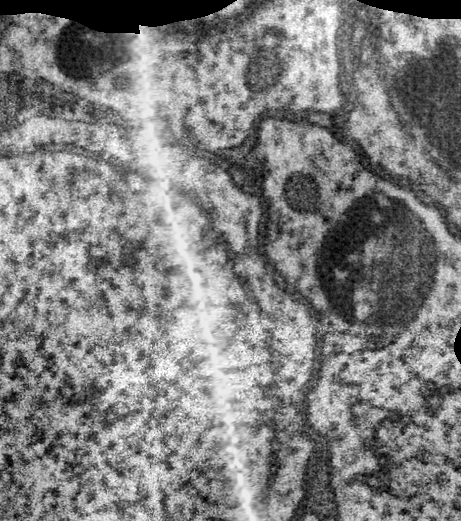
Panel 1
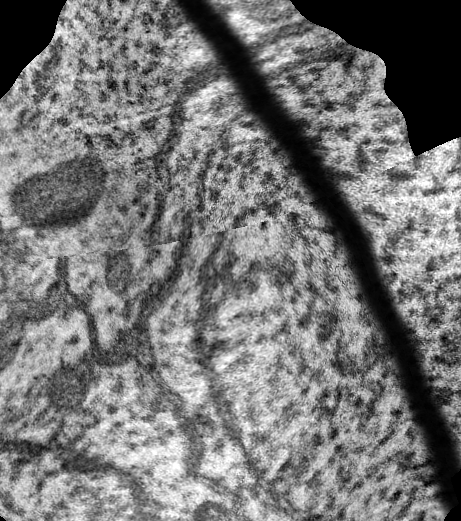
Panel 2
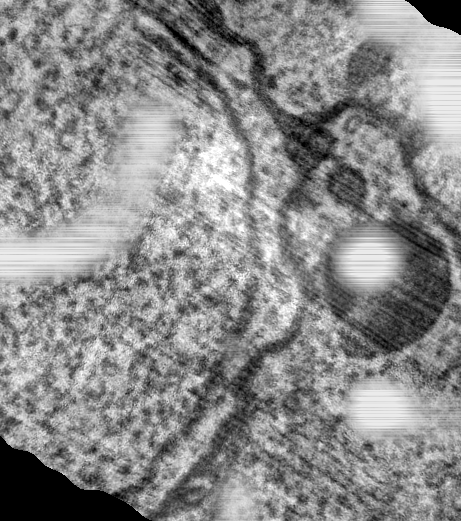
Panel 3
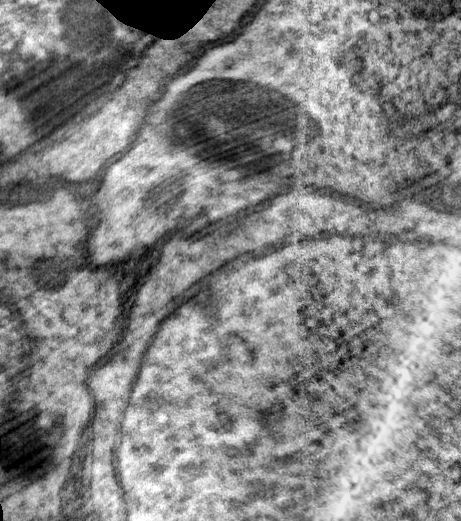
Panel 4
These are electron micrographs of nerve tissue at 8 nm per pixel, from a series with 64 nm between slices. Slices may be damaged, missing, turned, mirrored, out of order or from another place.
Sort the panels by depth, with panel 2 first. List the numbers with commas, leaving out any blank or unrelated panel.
2, 4, 1, 3

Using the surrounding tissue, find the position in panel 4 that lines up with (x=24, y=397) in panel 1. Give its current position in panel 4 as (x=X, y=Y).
(x=387, y=468)

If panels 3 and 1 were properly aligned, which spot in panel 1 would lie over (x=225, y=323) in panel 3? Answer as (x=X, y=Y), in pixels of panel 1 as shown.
(x=260, y=382)

